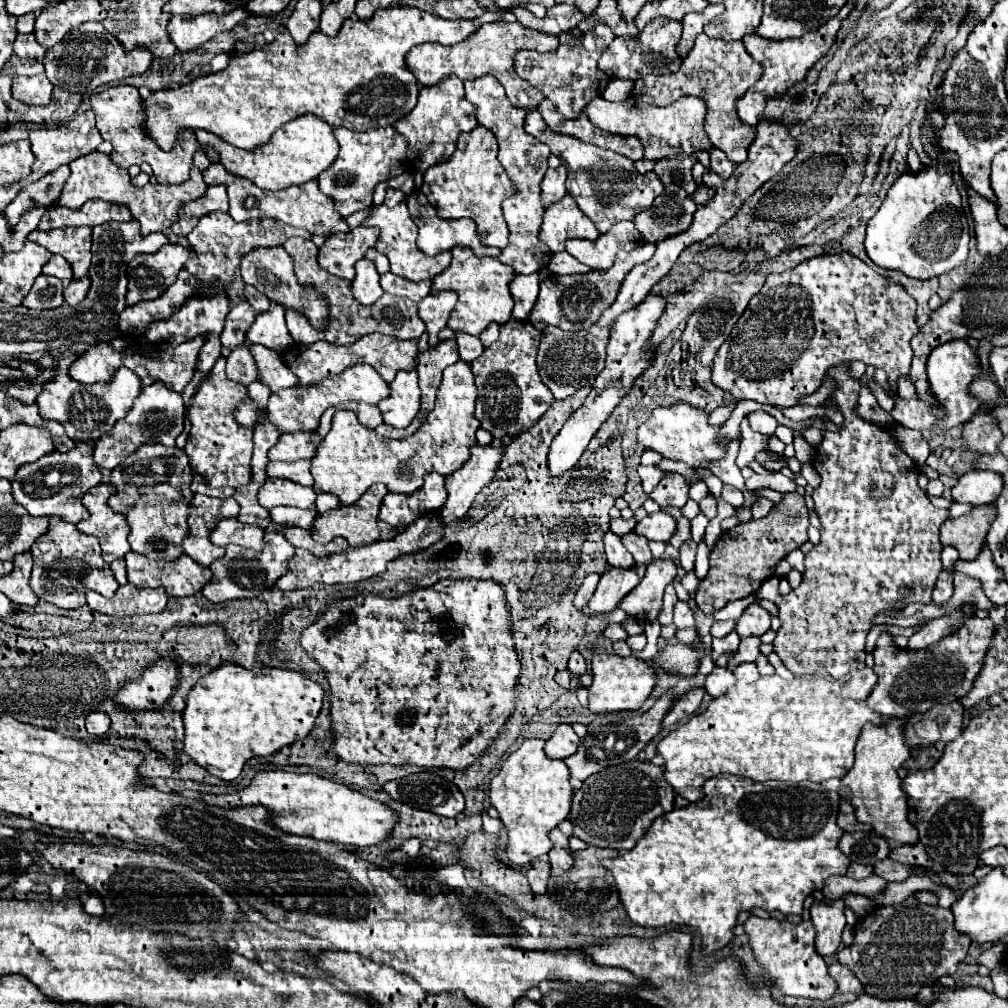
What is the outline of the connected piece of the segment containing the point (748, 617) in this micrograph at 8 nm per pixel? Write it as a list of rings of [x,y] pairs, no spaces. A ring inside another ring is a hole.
[[[758,603],[750,605],[736,621],[736,633],[740,637],[750,637],[750,635],[762,637],[768,629],[770,629],[770,613]]]

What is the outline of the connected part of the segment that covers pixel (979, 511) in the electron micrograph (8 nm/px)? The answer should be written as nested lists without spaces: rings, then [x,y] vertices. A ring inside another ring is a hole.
[[[996,505],[974,507],[970,515],[948,519],[940,527],[940,541],[958,551],[960,559],[972,561],[978,557],[990,525],[996,519]]]

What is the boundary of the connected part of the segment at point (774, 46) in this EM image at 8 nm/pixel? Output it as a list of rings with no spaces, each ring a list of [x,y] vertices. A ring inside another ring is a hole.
[[[848,1],[848,3],[840,9],[840,13],[838,13],[834,19],[830,19],[824,27],[820,27],[820,29],[814,31],[814,33],[806,33],[806,37],[800,37],[800,39],[770,41],[770,39],[762,39],[762,37],[758,37],[758,35],[748,35],[748,53],[764,67],[764,75],[762,75],[762,79],[760,79],[756,85],[752,85],[752,87],[746,91],[746,95],[744,95],[742,99],[738,99],[738,103],[736,103],[738,115],[740,115],[740,121],[742,121],[742,123],[754,127],[756,121],[758,121],[758,115],[760,115],[760,113],[764,111],[764,107],[766,107],[766,99],[782,97],[782,95],[786,95],[786,93],[794,87],[794,83],[806,79],[808,71],[816,65],[816,61],[822,59],[822,57],[828,53],[830,45],[834,43],[840,27],[842,27],[842,21],[850,15],[852,9],[854,9],[854,1]]]

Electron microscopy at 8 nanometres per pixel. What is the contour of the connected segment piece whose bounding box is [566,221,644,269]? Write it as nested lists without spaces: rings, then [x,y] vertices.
[[[622,221],[596,241],[566,241],[566,251],[590,269],[608,269],[618,251],[632,251],[640,245],[644,245],[644,237],[638,233],[634,221]]]

